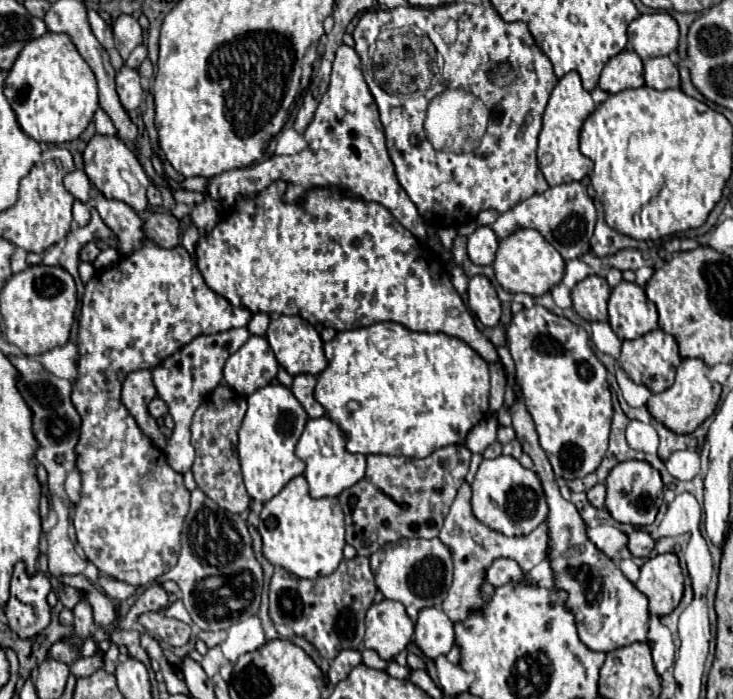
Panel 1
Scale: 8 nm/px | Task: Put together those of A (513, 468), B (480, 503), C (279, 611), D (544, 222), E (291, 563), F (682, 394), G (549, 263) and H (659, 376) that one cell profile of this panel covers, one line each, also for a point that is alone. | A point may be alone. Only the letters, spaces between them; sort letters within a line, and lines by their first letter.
A B
C
D
E
F
G
H

